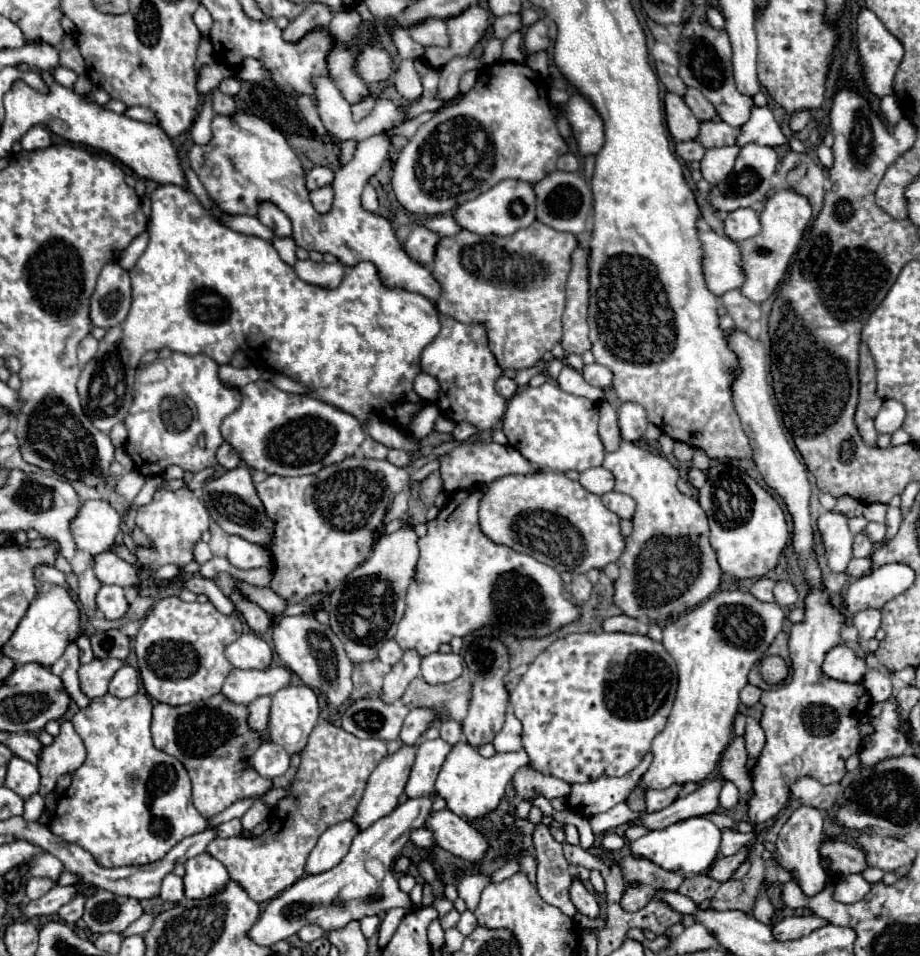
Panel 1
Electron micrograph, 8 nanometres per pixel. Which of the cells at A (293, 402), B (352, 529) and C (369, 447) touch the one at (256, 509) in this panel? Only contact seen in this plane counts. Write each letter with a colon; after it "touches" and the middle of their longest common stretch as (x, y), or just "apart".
A: touches (247, 466)
B: touches (266, 512)
C: apart

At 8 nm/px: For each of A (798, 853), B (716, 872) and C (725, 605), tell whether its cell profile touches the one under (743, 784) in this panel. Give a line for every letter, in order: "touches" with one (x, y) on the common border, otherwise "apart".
A: apart
B: apart
C: touches (724, 750)

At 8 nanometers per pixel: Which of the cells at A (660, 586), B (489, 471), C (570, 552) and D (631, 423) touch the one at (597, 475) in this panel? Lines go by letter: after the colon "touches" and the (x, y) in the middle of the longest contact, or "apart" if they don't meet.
A: touches (612, 475)
B: apart
C: touches (587, 489)
D: apart

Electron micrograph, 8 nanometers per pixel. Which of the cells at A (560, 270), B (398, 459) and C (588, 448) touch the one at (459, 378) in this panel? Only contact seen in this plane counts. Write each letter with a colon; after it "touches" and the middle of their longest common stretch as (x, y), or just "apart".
A: touches (484, 331)
B: apart
C: touches (505, 411)

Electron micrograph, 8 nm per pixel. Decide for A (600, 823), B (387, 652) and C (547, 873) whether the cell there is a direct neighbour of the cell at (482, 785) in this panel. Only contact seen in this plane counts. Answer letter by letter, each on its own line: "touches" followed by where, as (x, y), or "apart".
A: apart
B: apart
C: apart

